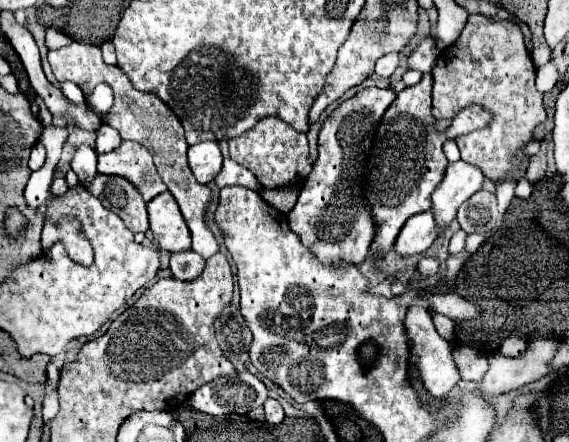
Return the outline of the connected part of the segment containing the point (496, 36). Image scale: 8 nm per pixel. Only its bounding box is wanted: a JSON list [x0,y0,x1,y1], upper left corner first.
[433,16,547,180]

